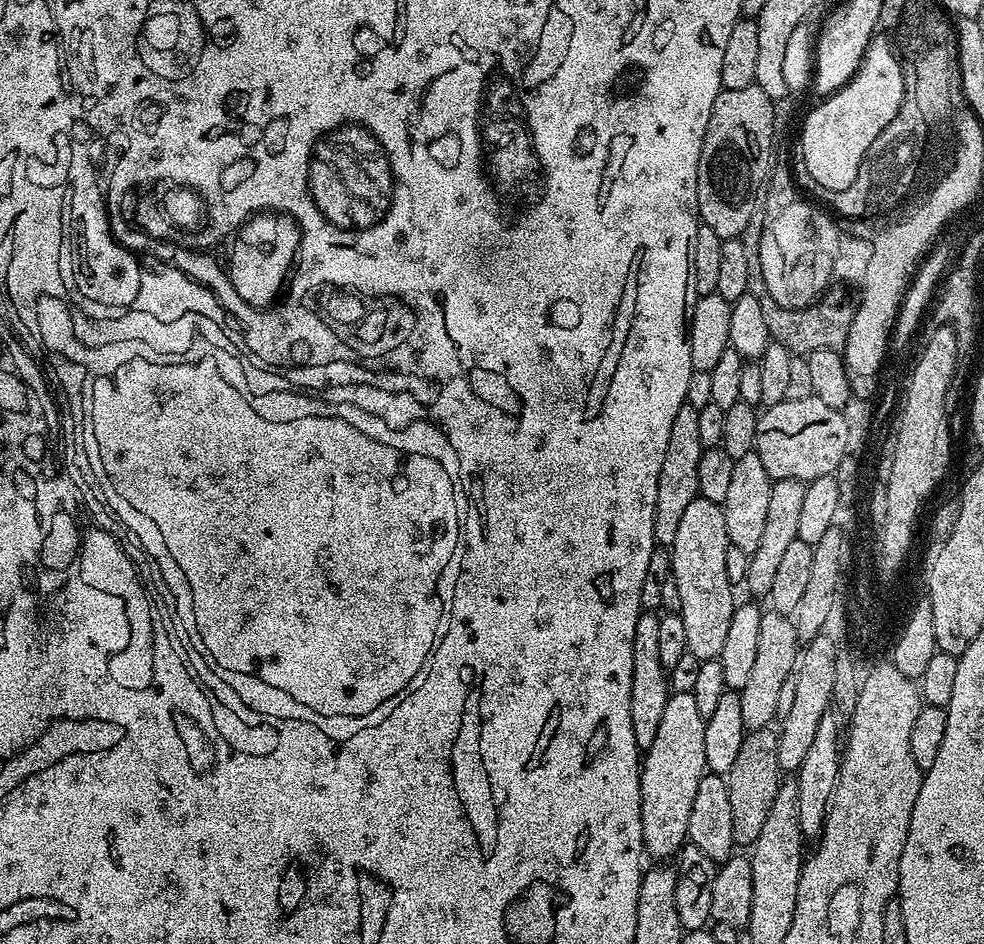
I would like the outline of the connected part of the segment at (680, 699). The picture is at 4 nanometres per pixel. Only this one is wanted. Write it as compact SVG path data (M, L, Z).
M672 692L666 702L666 710L662 710L662 722L658 722L658 734L654 734L654 742L642 756L640 766L640 797L642 798L642 838L644 851L653 861L660 862L663 856L675 857L689 839L687 824L690 822L690 810L698 784L705 776L708 763L706 762L706 734L704 719L698 714L698 706L692 693Z

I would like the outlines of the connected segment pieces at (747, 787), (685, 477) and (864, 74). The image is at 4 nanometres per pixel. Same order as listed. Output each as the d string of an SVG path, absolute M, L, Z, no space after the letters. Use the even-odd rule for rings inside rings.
M771 727L754 728L745 735L742 747L738 749L738 758L726 774L726 781L733 815L733 842L736 846L752 846L765 825L782 781L778 762L778 735Z
M685 402L674 418L674 426L670 426L670 442L666 446L666 458L662 458L662 474L658 474L654 538L660 546L671 546L678 534L678 522L686 506L690 506L690 502L694 502L700 495L698 462L705 449L702 446L702 433L698 431L699 413L700 409Z
M883 35L873 36L868 43L864 60L851 80L831 96L821 99L820 105L804 120L799 155L804 159L806 170L810 170L817 182L829 190L838 190L854 182L866 150L899 113L899 106L903 102L901 59Z

